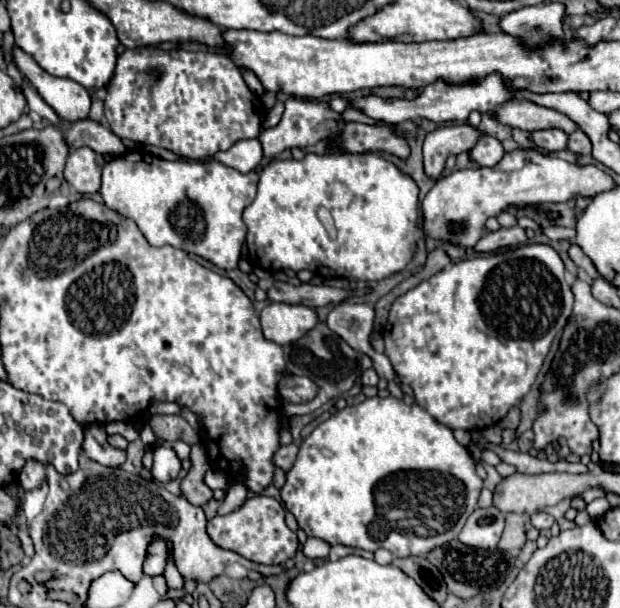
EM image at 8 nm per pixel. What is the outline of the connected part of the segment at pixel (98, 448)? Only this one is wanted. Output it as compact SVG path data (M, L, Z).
M88 424L84 428L84 454L102 466L118 468L124 464L126 452L112 448L106 438L108 436L102 424Z

